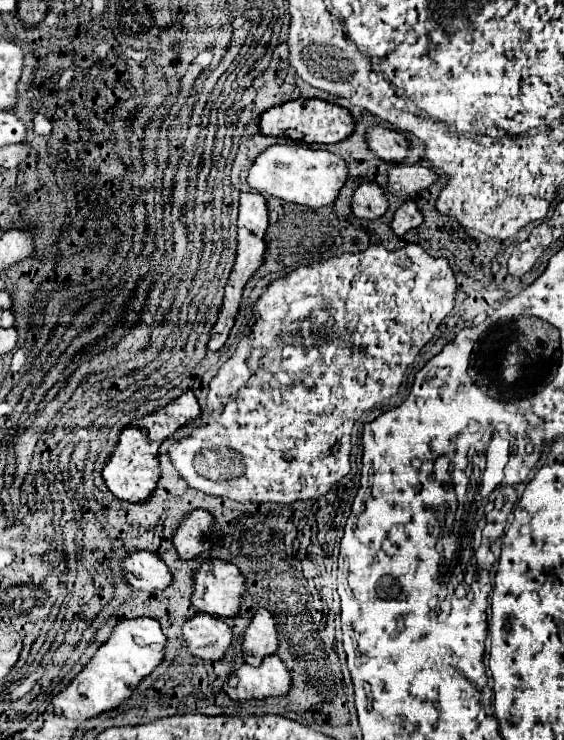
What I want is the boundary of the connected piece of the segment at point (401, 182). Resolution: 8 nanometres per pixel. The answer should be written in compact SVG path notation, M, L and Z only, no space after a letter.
M392 166L388 170L388 192L394 196L414 196L438 182L438 174L424 166Z

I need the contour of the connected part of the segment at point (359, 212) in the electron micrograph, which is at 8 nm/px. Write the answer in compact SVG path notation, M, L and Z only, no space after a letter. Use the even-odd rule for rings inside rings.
M364 182L356 188L352 198L352 212L358 218L380 218L388 210L384 190L374 182Z

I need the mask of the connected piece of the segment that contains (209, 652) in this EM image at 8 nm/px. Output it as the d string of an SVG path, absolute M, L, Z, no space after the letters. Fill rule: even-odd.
M196 614L190 618L184 628L186 648L204 660L222 660L226 650L232 646L234 634L222 618L214 618L208 614Z

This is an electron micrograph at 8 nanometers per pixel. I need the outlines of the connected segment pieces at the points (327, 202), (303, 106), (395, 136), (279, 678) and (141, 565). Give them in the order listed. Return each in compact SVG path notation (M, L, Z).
M276 144L266 148L252 164L248 184L262 196L282 198L286 202L302 204L308 208L332 206L348 182L348 162L340 154L328 150L314 150L302 144Z
M292 100L280 106L274 106L270 110L266 110L260 116L260 130L264 134L270 136L284 136L284 138L292 138L296 142L318 142L318 144L336 144L346 140L352 132L354 132L354 118L352 114L332 102L324 102L324 100Z
M372 126L370 132L366 134L366 142L370 150L382 160L404 164L408 158L410 144L402 132L396 132L384 126Z
M266 656L258 668L244 664L234 676L236 684L226 682L224 690L238 704L288 696L292 686L292 678L278 656Z
M132 552L124 562L126 570L126 580L136 588L136 590L164 590L170 586L170 568L150 552Z

